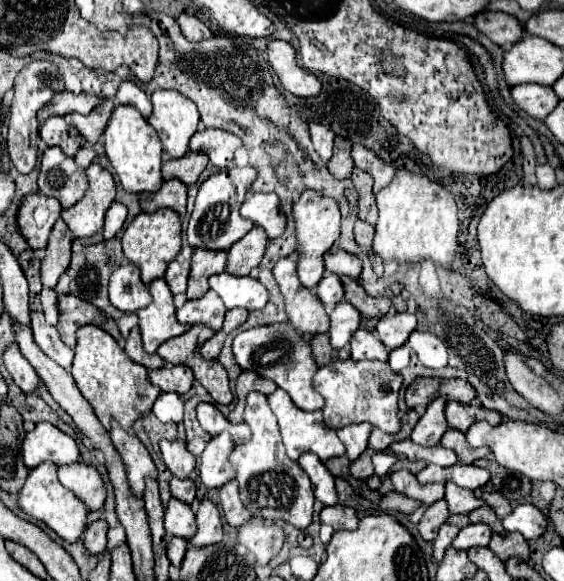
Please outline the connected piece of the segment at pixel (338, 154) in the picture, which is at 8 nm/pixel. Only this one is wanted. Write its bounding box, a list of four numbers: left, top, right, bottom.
[327,137,353,181]

